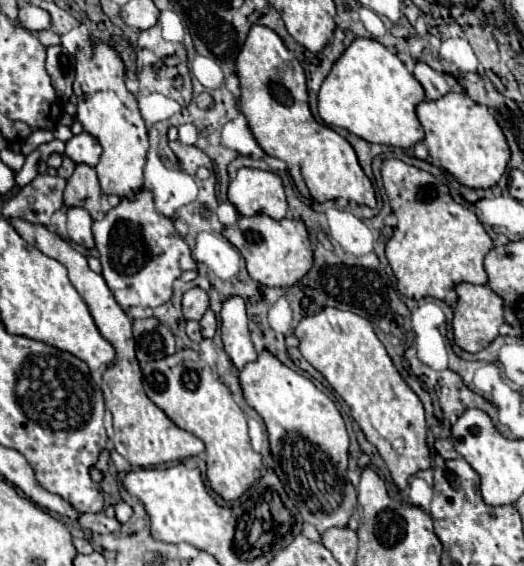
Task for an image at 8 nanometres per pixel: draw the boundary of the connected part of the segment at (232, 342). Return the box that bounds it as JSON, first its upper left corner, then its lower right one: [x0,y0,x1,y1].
[222,297,258,369]

